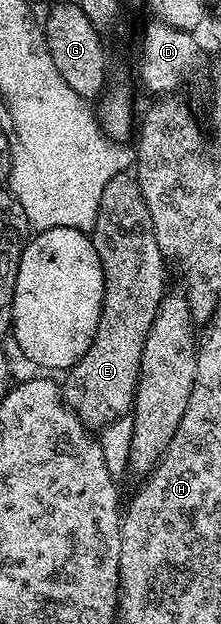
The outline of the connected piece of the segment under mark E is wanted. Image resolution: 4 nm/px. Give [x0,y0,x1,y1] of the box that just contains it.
[61,171,165,425]

